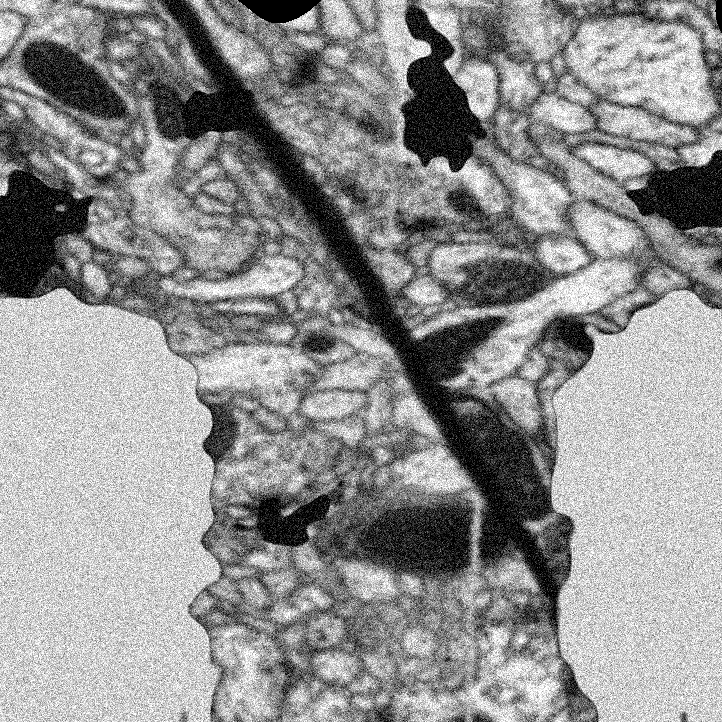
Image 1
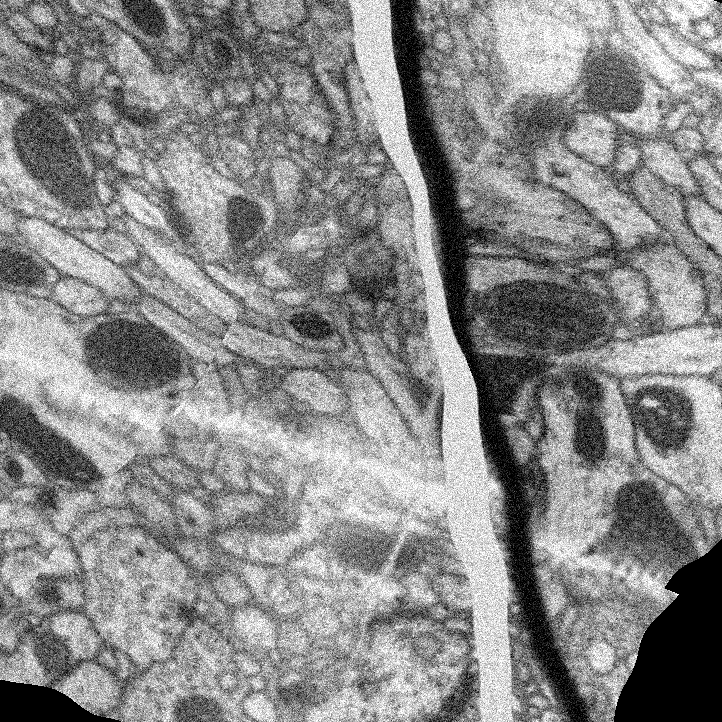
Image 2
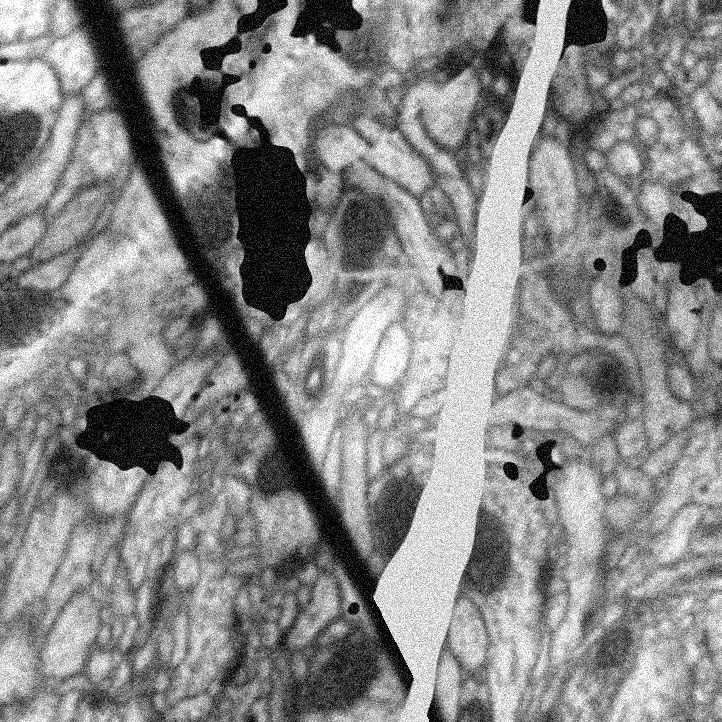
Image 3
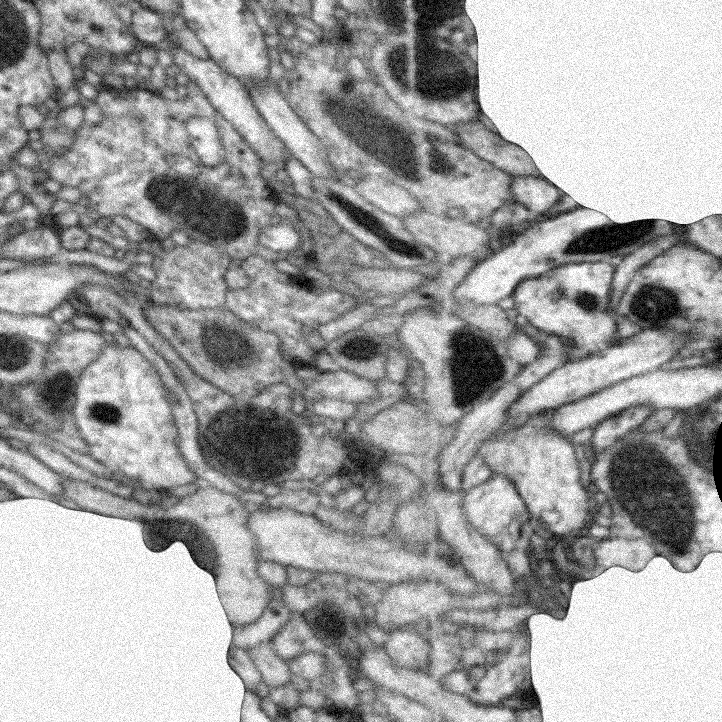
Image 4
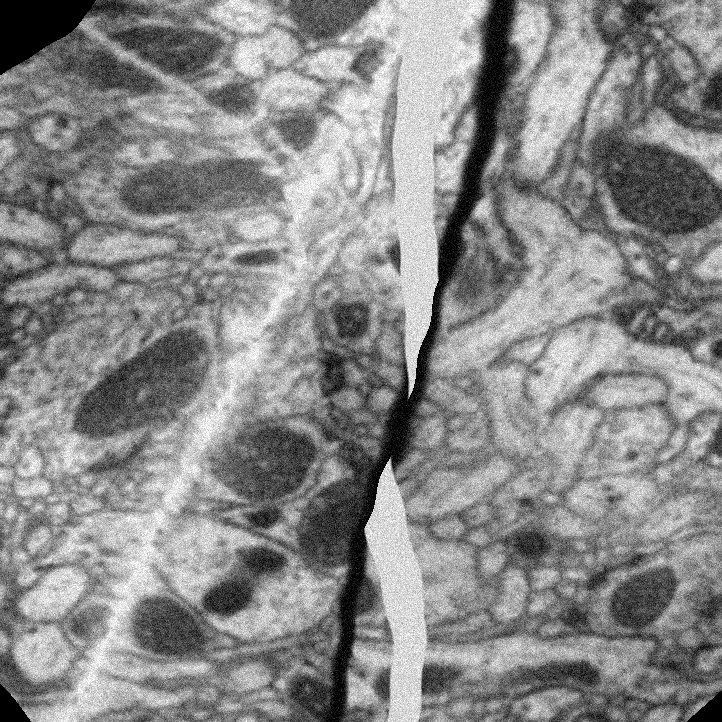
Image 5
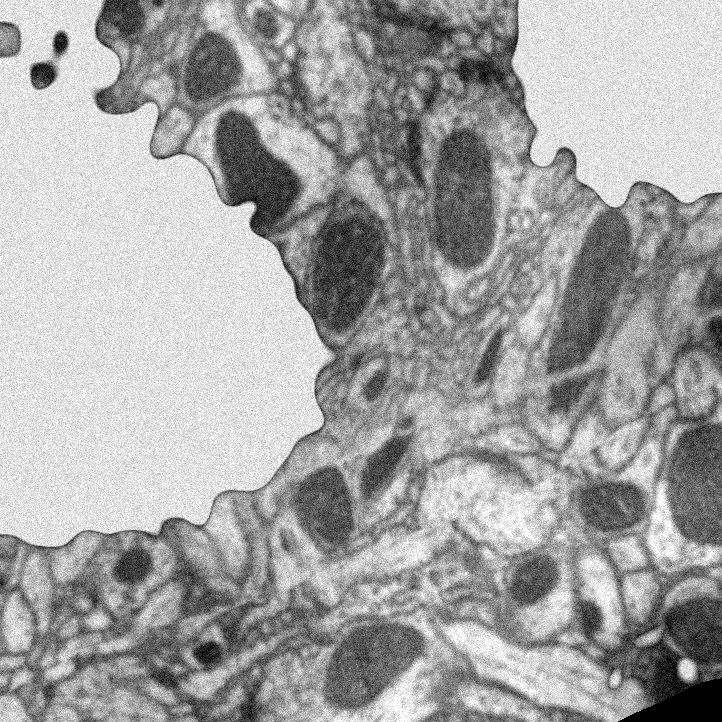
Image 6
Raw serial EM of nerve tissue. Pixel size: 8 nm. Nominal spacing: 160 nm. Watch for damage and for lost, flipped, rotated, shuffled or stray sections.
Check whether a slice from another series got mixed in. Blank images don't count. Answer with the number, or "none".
none

